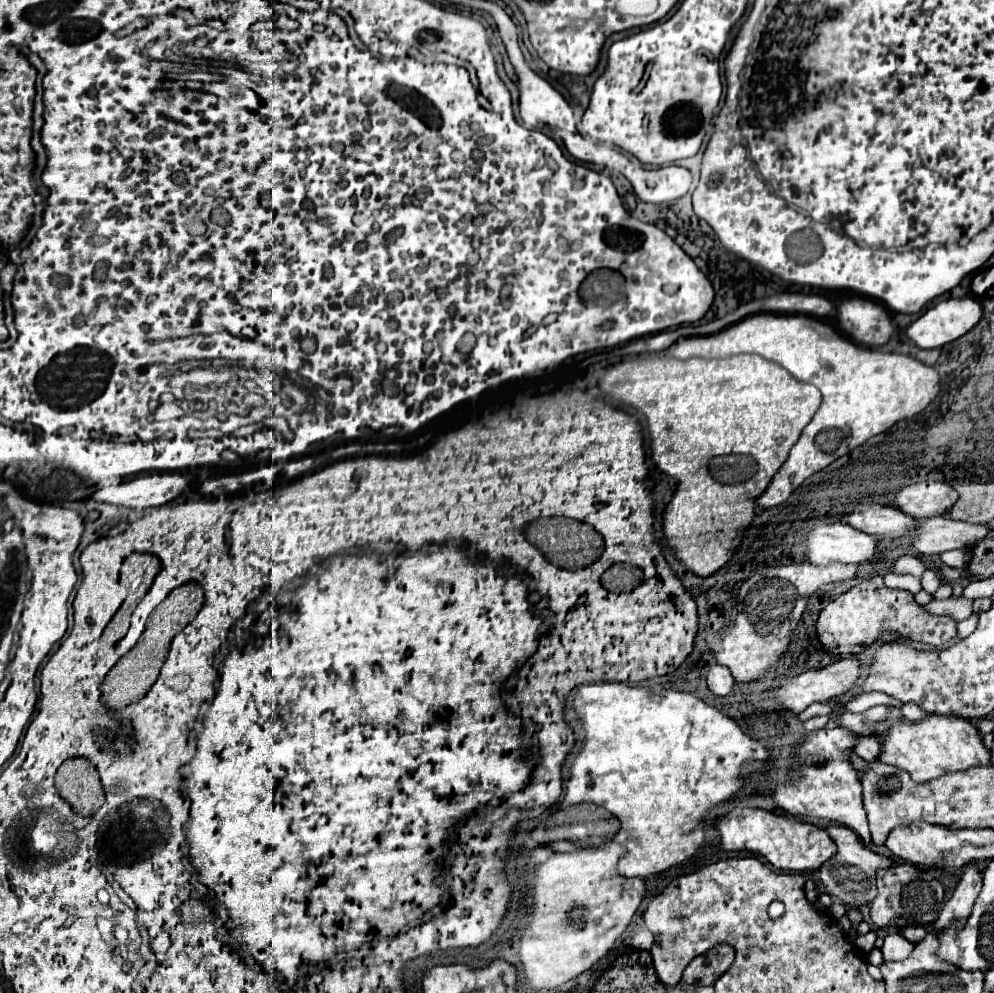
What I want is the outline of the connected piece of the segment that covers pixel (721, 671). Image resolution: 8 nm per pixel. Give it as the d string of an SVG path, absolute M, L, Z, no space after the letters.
M712 666L708 672L708 688L716 694L716 696L728 696L732 692L734 686L734 676L730 674L730 670L726 666Z

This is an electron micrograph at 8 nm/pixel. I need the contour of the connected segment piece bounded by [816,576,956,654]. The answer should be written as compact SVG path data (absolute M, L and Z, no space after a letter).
M874 576L854 586L846 594L840 594L838 598L834 598L822 610L816 630L826 652L856 654L858 650L874 644L882 634L888 634L888 632L910 638L914 642L940 646L956 636L956 622L948 616L934 616L926 612L910 592L890 590L884 586L882 576Z

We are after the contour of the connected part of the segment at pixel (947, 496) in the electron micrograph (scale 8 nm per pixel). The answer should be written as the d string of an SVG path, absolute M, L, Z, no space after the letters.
M920 482L898 492L896 506L914 518L930 518L948 514L956 500L958 494L952 486L942 482Z

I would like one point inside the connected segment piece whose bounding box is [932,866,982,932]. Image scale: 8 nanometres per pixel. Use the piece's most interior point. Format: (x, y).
(959, 907)

